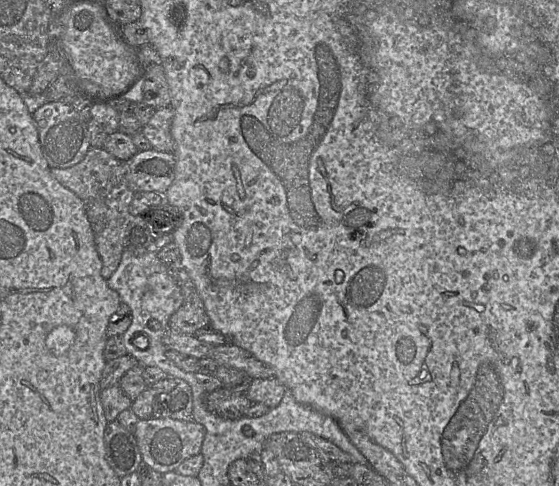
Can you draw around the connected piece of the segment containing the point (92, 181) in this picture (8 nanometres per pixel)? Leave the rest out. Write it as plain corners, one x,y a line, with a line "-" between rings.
90,148
78,164
65,169
50,168
50,171
54,179
82,200
102,261
101,275
108,280
119,266
126,230
132,220
130,204
135,193
127,181
126,161
118,160
103,148

